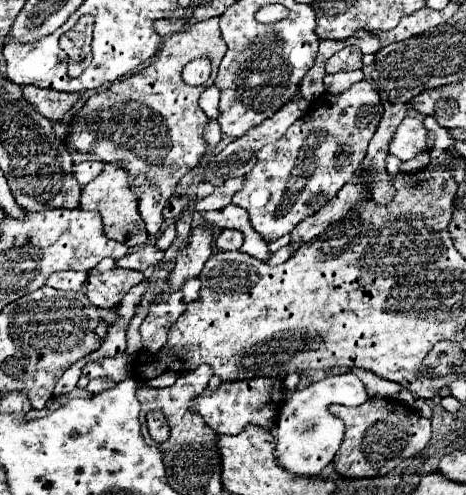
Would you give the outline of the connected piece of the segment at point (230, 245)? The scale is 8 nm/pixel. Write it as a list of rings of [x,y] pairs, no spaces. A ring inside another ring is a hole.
[[[223,229],[217,237],[217,247],[221,251],[235,251],[243,245],[243,233],[237,229]]]

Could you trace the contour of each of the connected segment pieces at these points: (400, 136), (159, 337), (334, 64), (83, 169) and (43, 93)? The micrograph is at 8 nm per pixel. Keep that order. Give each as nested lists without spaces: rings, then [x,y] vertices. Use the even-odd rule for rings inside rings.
[[[407,115],[397,127],[393,141],[389,141],[389,153],[399,159],[411,159],[419,151],[427,149],[427,129],[419,115]]]
[[[175,291],[171,297],[161,301],[153,299],[149,307],[149,315],[141,323],[141,337],[143,337],[143,353],[155,355],[167,341],[169,327],[177,321],[177,317],[185,311],[183,293]]]
[[[351,45],[351,47],[345,47],[341,51],[337,51],[333,57],[329,57],[325,69],[327,73],[339,73],[339,71],[355,71],[355,69],[361,69],[363,63],[361,63],[361,49]]]
[[[83,161],[83,163],[79,163],[79,165],[73,167],[73,173],[75,173],[75,179],[81,185],[87,185],[93,177],[97,177],[101,173],[103,167],[105,167],[103,161]]]
[[[33,85],[23,87],[25,99],[37,107],[39,113],[43,113],[47,119],[57,121],[67,115],[67,111],[81,99],[79,93],[63,93],[53,89],[37,89]]]

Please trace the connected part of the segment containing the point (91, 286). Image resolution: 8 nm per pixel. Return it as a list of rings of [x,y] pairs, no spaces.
[[[113,267],[95,277],[87,277],[85,281],[85,295],[97,307],[113,307],[119,305],[125,293],[137,285],[145,275],[137,273],[135,269],[121,269]]]

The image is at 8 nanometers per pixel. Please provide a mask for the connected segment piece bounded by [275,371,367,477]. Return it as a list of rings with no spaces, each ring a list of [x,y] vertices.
[[[343,373],[325,377],[301,391],[295,391],[291,399],[285,401],[281,407],[281,415],[277,421],[277,437],[275,437],[275,459],[279,465],[283,465],[285,471],[301,475],[301,477],[319,477],[323,467],[327,467],[341,441],[343,441],[343,421],[337,419],[337,415],[329,413],[331,403],[339,405],[361,405],[367,399],[365,385],[361,385],[361,379],[357,375]]]

